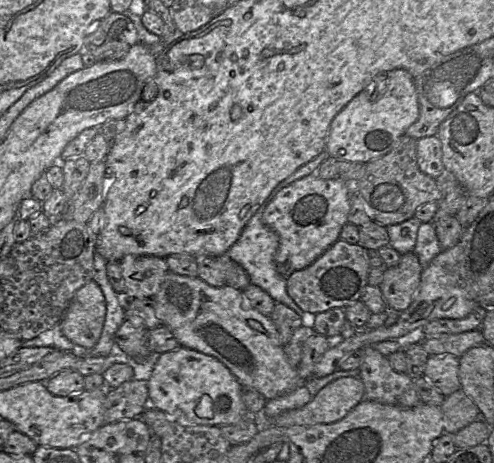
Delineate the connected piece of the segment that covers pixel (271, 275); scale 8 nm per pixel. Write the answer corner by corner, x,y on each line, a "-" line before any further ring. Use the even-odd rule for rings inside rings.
266,201
257,212
251,217
243,228
238,240
229,248
227,255
238,263
249,275
252,284
255,284
266,291
275,302
280,302
294,310
302,317
303,323
310,322
315,315
304,312
287,293
287,278
278,271
275,263
275,256
279,248
279,236
270,227
263,223
263,212
267,205

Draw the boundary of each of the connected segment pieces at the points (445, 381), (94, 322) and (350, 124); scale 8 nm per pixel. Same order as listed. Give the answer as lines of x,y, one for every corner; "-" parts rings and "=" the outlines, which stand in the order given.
452,354
429,356
423,375
447,397
461,389
459,366
460,358
=
91,280
76,291
59,327
74,345
90,349
101,336
105,316
105,297
99,285
=
393,69
381,75
384,78
383,82
375,81
375,87
361,91
332,120
325,148
330,157
360,163
380,158
395,147
399,138
405,135
406,130
419,118
417,89
414,78
408,71

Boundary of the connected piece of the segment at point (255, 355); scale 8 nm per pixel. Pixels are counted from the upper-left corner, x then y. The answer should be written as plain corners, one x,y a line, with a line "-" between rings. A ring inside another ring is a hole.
169,270
159,291
152,298
161,325
170,329
179,344
218,359
231,371
242,388
253,388
268,401
288,394
305,384
306,380
301,379
298,369
288,362
273,320
254,309
242,290
230,285
214,287
199,277
179,275

